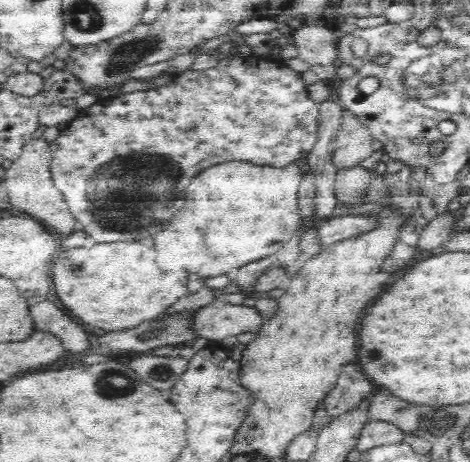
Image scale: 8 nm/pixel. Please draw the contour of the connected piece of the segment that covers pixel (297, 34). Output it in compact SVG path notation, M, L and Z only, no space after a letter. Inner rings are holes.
M321 21L300 23L291 29L298 57L303 62L314 64L335 64L336 42L333 32Z

